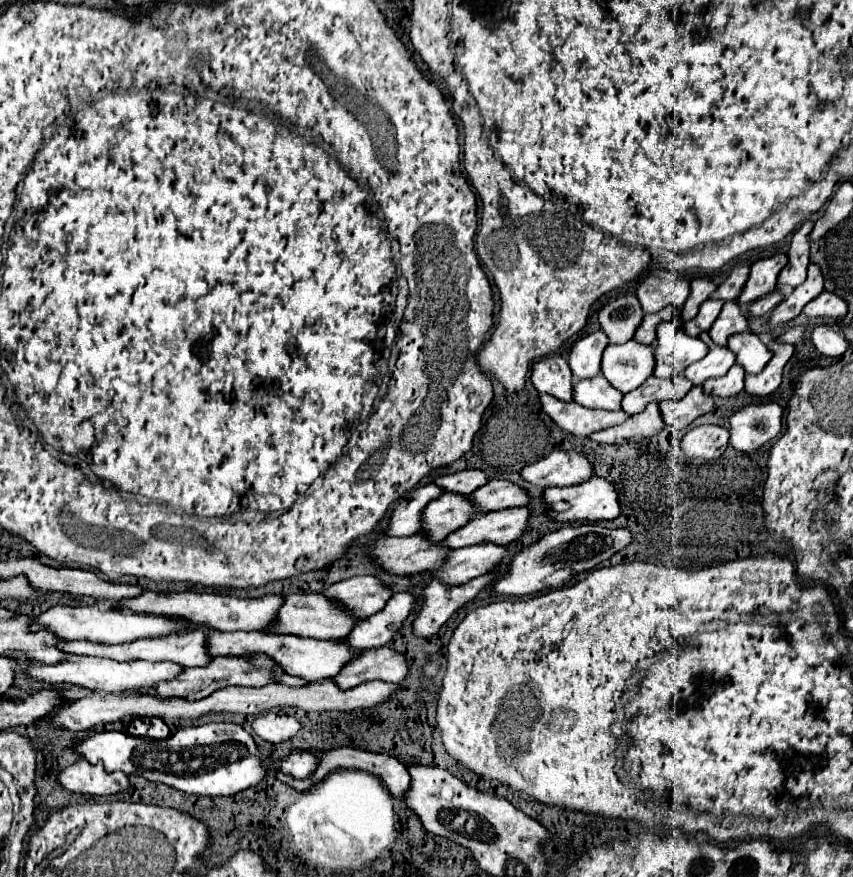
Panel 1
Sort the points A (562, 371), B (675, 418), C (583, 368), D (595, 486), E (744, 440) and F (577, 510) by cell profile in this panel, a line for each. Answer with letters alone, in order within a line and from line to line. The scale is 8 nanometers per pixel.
A
B
C
D F
E

